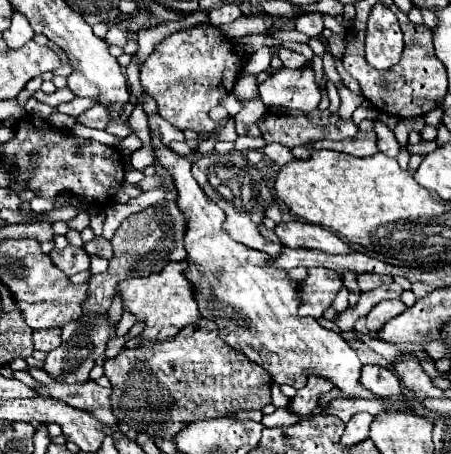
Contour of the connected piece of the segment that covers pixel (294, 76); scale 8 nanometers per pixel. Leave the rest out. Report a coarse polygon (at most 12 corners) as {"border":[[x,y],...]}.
{"border":[[281,68],[259,86],[267,110],[309,114],[321,102],[311,68]]}

